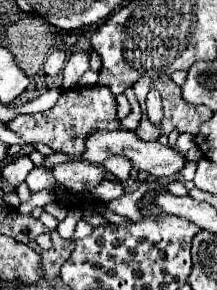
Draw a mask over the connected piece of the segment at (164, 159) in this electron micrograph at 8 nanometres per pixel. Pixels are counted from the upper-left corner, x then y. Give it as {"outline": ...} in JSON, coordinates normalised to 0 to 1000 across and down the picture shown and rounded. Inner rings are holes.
{"outline":[[[558,445],[558,452],[438,452],[438,459],[401,466],[401,479],[392,479],[392,555],[475,562],[484,548],[502,548],[521,534],[558,534],[558,541],[604,548],[604,562],[631,583],[677,590],[687,603],[705,603],[724,617],[770,617],[770,610],[806,603],[853,562],[853,541],[806,528],[788,507],[760,507],[733,486],[677,493],[677,486],[641,479],[622,466],[622,452],[585,452],[585,445]]]}

